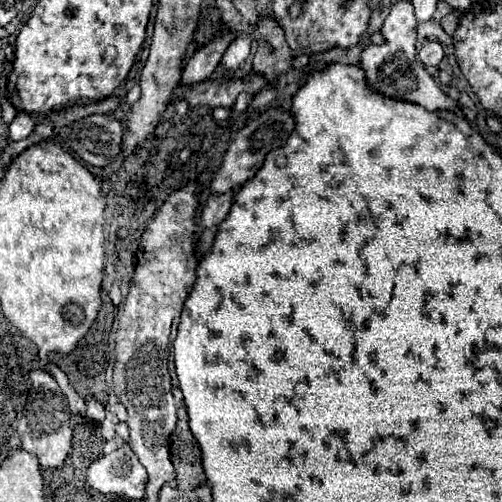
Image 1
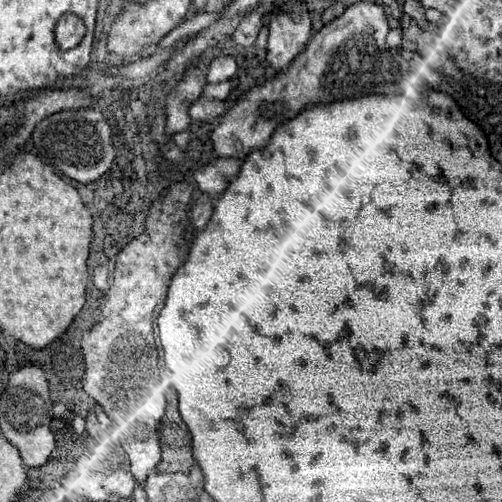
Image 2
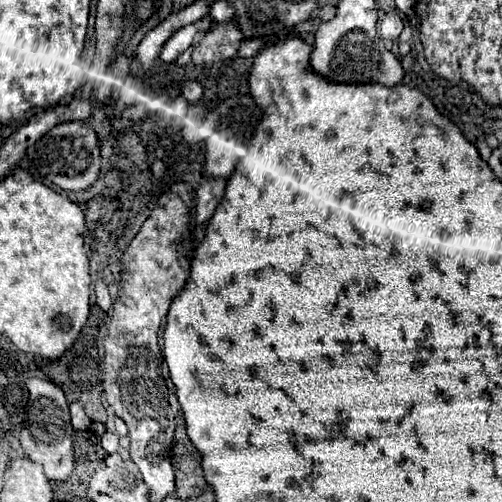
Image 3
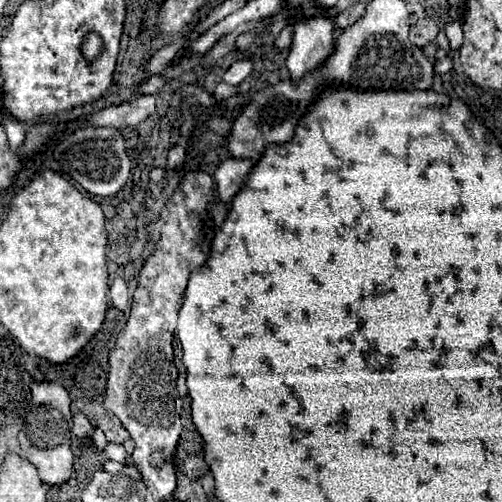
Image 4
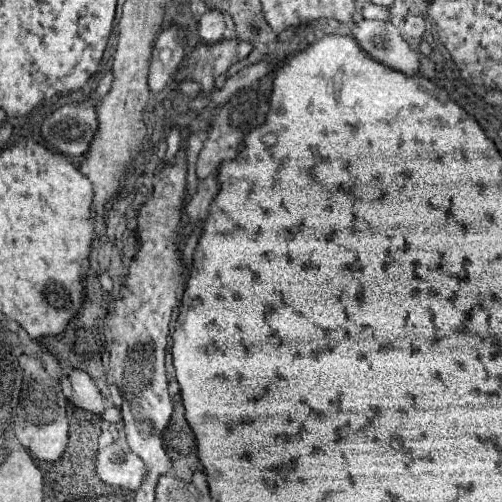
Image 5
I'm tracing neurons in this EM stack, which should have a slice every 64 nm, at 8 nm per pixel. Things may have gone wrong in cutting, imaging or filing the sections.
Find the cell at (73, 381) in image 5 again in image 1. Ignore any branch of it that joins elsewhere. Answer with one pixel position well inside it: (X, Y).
(94, 409)

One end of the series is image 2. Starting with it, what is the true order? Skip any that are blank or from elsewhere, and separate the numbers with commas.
2, 4, 3, 1, 5

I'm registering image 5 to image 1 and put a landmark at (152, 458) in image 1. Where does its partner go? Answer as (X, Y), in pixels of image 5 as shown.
(147, 449)

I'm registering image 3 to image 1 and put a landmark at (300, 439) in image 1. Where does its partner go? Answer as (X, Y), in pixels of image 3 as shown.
(303, 424)

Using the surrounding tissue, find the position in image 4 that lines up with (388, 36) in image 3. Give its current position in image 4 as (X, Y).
(422, 39)

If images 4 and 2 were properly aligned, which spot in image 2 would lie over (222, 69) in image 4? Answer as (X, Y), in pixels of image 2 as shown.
(200, 71)

